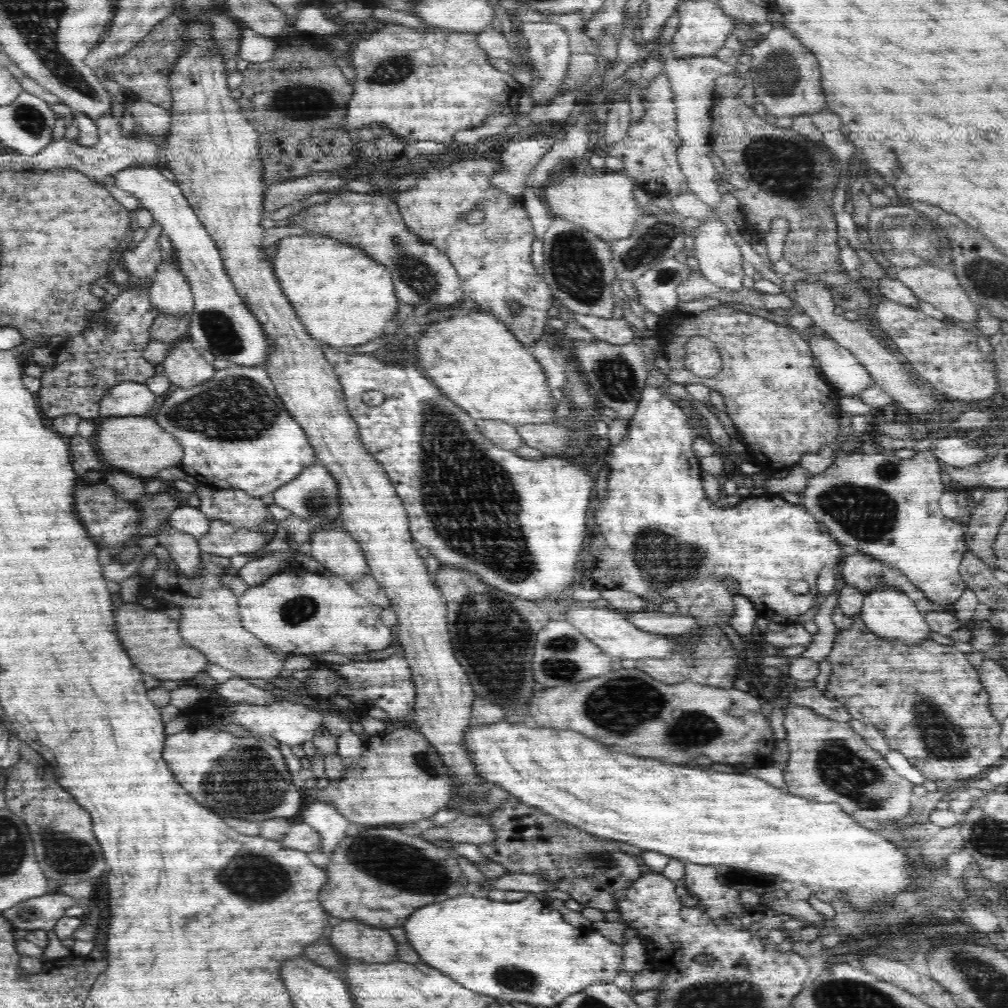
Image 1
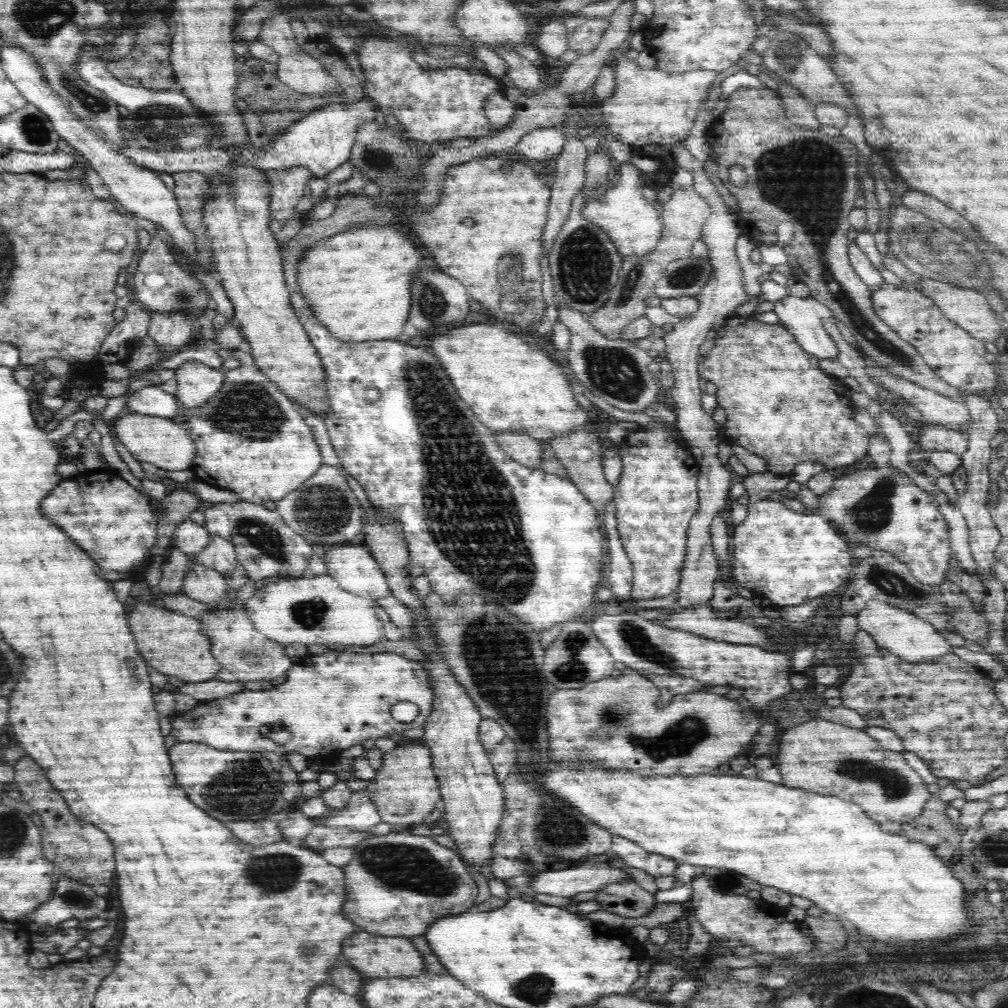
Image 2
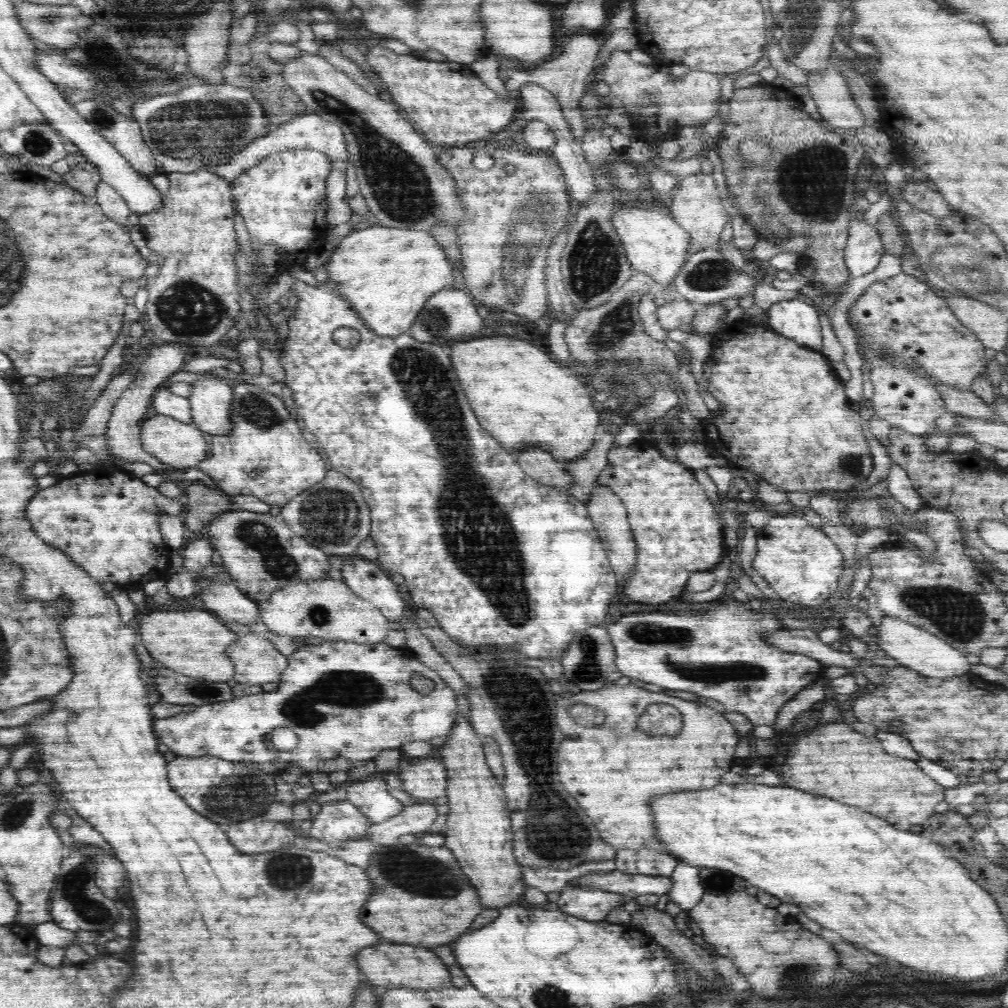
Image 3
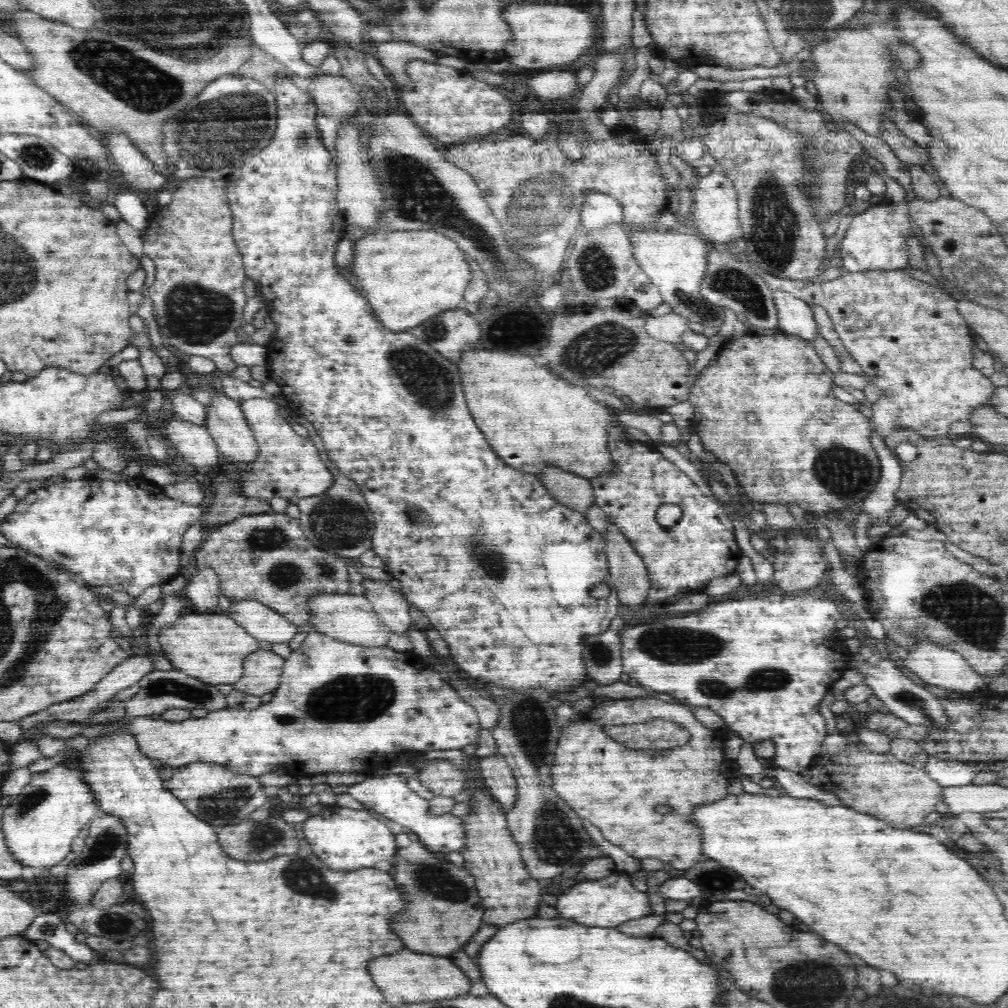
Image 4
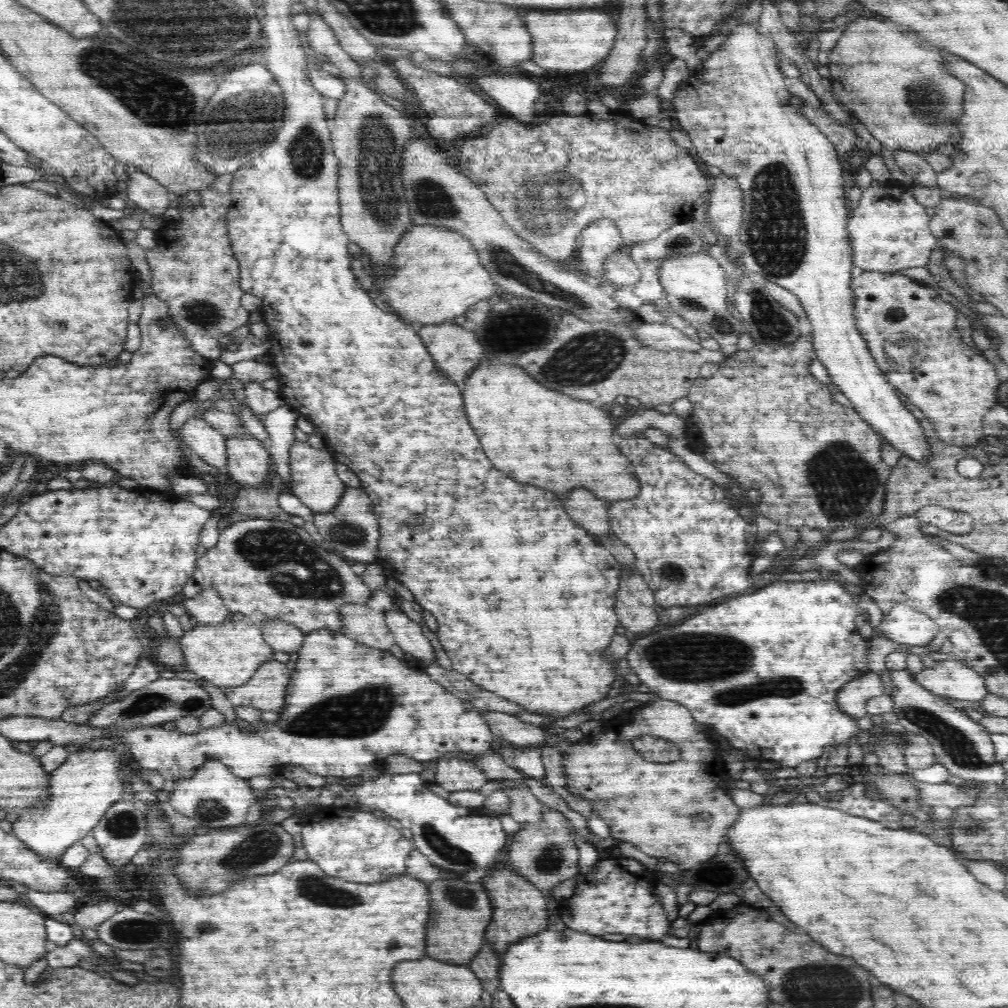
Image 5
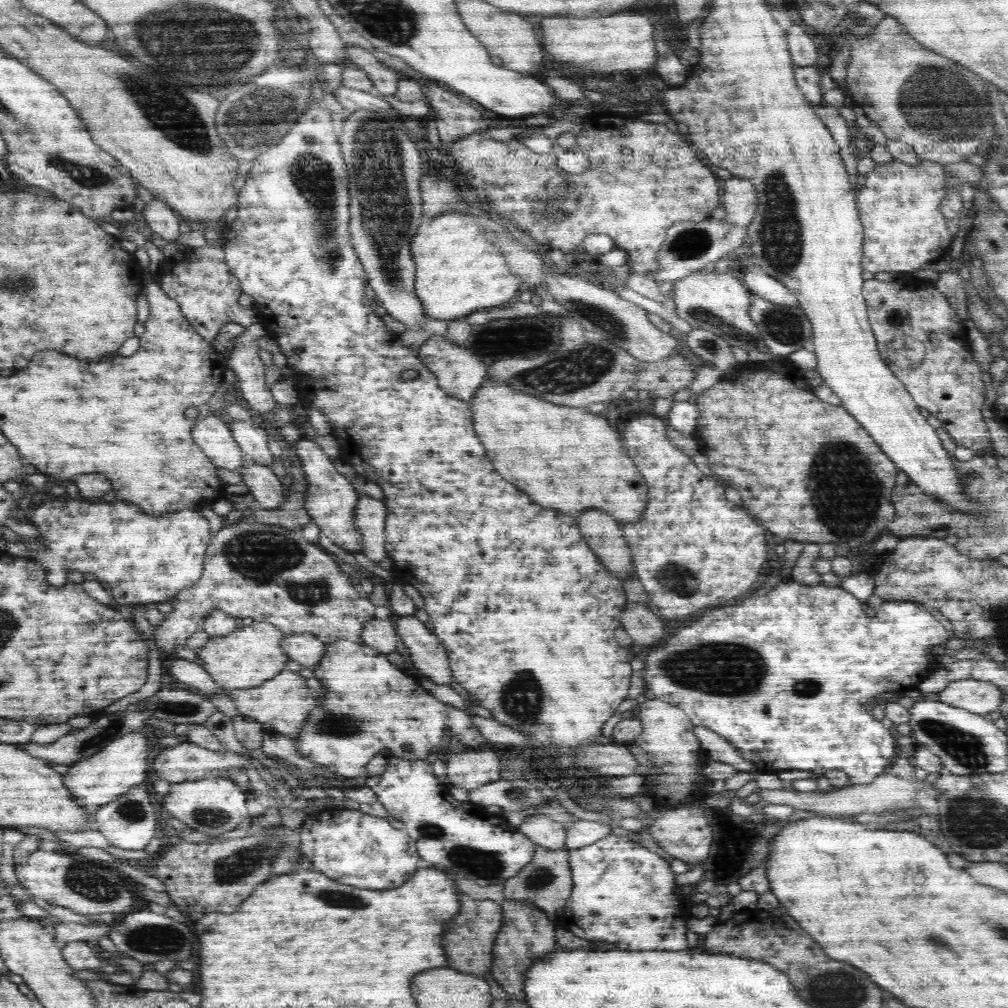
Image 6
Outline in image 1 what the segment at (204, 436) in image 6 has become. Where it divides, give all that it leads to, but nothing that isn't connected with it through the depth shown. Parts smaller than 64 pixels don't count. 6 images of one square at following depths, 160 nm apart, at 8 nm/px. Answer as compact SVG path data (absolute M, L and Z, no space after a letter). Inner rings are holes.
M120 416L102 419L104 424L98 429L96 446L106 464L120 468L120 472L130 472L133 476L152 476L162 468L180 466L182 462L182 445L176 437L162 430L158 422L146 417Z

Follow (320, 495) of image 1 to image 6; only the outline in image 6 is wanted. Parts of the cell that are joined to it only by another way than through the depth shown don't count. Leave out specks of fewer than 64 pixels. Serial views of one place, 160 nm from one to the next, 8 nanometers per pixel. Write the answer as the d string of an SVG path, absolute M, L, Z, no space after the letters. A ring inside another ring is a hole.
M360 495L354 514L355 524L360 529L363 553L373 560L384 560L386 553L386 505L368 495Z

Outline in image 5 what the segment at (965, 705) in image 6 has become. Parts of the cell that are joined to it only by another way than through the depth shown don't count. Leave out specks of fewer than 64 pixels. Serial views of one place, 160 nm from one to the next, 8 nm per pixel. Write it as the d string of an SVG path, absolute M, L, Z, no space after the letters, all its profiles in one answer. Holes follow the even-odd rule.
M940 657L940 664L926 667L913 675L915 681L938 696L981 703L989 690L984 679L973 669L953 659Z

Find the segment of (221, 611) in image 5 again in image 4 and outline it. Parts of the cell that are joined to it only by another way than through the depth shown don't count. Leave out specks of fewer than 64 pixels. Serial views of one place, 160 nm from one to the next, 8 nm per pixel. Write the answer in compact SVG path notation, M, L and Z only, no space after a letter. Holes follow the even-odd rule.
M211 568L191 571L186 590L186 602L189 609L198 613L212 613L218 606L218 594L221 592L219 578Z

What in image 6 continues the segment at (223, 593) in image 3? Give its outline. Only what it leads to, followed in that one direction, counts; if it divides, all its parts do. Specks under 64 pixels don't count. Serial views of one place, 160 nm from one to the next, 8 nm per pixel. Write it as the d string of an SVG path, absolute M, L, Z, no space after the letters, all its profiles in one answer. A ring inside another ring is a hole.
M288 633L282 638L282 649L289 660L294 660L303 666L314 670L318 666L318 660L322 658L323 641L310 633Z

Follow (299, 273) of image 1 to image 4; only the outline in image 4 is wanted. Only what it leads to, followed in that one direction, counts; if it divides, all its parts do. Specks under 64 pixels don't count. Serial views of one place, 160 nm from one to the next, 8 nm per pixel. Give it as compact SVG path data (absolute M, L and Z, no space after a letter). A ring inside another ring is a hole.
M434 230L370 233L360 242L356 241L352 272L362 292L366 292L366 301L372 304L375 317L395 333L438 318L442 310L461 309L464 288L473 280L472 270L456 242Z

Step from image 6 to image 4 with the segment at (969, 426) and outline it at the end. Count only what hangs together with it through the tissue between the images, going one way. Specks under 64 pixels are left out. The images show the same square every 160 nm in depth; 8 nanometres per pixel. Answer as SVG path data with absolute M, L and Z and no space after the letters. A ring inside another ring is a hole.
M905 270L845 272L840 278L829 282L806 284L790 281L761 272L770 289L783 291L800 298L808 305L826 309L838 338L851 357L862 367L870 384L882 391L882 396L871 404L872 429L884 439L892 430L906 427L928 438L953 435L950 426L956 422L970 421L970 412L978 406L986 406L996 386L974 368L972 349L976 347L975 334L959 314L958 301L942 289L916 280Z

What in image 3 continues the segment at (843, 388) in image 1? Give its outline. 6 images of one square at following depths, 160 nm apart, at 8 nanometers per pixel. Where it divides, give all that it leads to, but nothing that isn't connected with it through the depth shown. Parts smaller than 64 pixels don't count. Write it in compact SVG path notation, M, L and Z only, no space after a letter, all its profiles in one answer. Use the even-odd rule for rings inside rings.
M799 299L781 300L767 311L769 326L786 338L815 351L823 348L823 332L820 314L824 306Z

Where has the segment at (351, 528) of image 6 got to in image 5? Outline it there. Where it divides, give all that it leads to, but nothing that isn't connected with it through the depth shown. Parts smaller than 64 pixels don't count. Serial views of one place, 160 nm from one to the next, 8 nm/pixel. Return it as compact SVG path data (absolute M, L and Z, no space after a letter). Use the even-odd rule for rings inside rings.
M296 439L292 448L288 450L288 466L290 466L290 478L282 482L282 493L294 494L310 508L315 514L332 512L338 506L344 490L347 488L338 475L336 475L335 460L327 449L313 448L308 442Z

